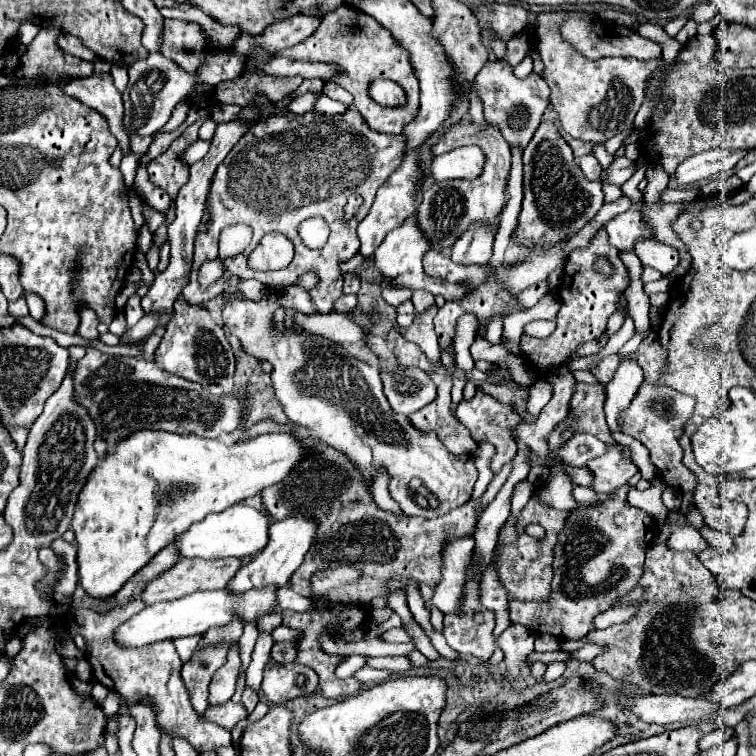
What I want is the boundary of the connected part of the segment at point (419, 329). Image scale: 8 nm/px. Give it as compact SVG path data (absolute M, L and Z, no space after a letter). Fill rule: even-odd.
M434 304L430 310L418 314L418 320L416 320L412 326L400 328L400 326L394 322L394 328L396 328L398 334L402 334L406 340L412 340L414 344L418 344L434 364L440 364L440 346L438 346L438 340L436 340L434 324L432 324L436 312L438 312L438 306Z

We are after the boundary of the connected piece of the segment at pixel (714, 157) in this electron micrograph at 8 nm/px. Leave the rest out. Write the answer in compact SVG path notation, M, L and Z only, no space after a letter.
M728 148L700 152L692 158L686 158L678 166L676 178L680 184L694 184L694 182L710 178L718 172L726 172L726 170L734 168L746 154L748 154L748 150L728 150Z

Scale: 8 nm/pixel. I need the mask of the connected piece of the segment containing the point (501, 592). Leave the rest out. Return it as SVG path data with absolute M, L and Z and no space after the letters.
M492 564L484 570L484 576L482 576L482 582L480 582L480 602L482 605L490 610L496 612L496 625L493 630L495 642L497 642L499 636L508 627L510 622L509 615L509 602L508 596L506 596L506 588L500 588L498 580L494 580L494 574L492 572Z

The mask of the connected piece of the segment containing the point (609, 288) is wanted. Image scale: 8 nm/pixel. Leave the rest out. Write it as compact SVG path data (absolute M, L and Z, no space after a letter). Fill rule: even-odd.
M600 230L596 234L596 238L590 242L588 248L572 252L572 256L566 262L566 268L570 268L572 276L570 276L570 282L564 280L560 284L560 288L558 288L558 298L562 302L562 308L560 308L558 318L556 318L556 330L554 330L554 334L550 334L548 338L542 338L542 340L540 338L530 338L530 336L522 338L522 346L520 348L524 352L524 358L534 364L536 372L548 372L548 370L554 370L554 368L566 364L572 358L572 354L582 344L586 344L586 342L596 340L598 336L602 336L606 332L608 318L618 308L620 294L630 284L628 268L620 260L620 252L608 242L608 232L606 230ZM600 254L608 256L612 260L612 264L616 266L616 274L612 278L602 278L598 272L594 272L592 264L596 262L596 258Z

